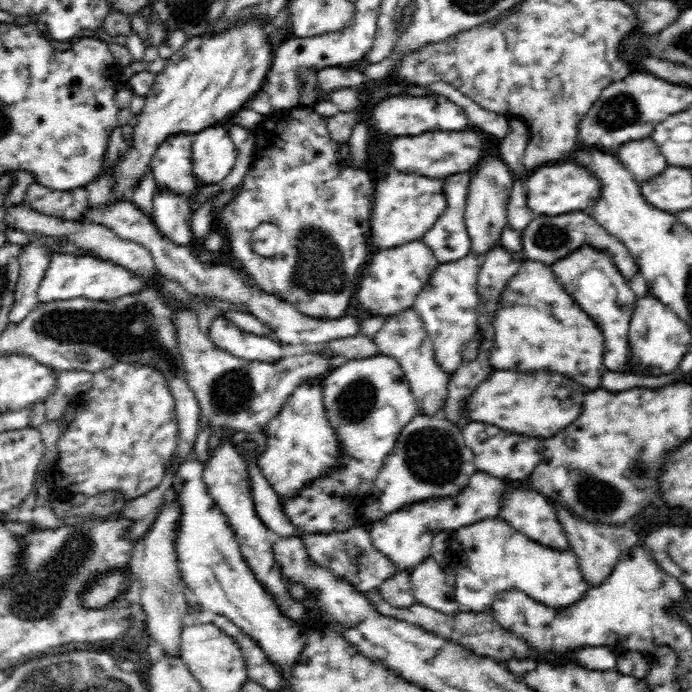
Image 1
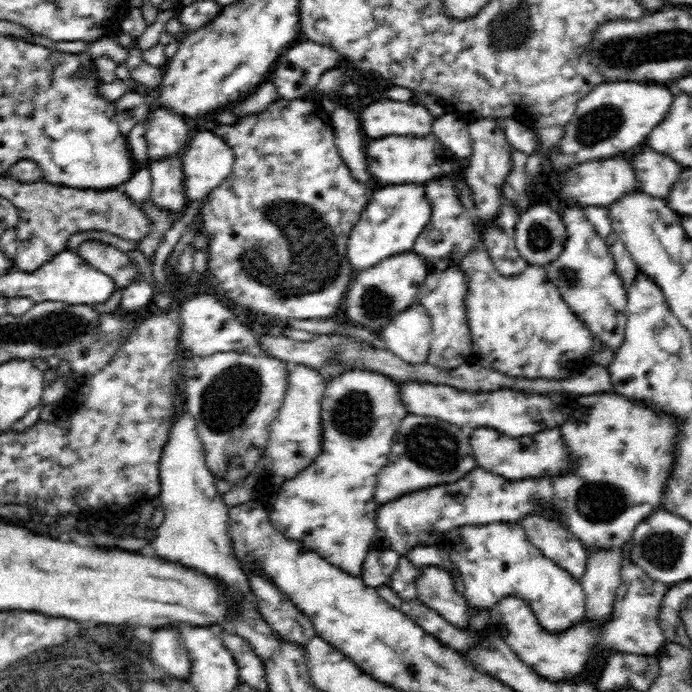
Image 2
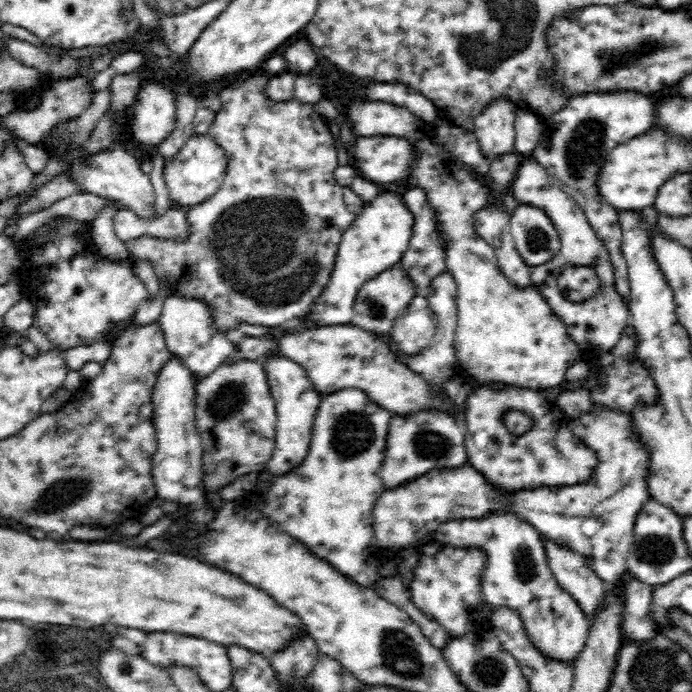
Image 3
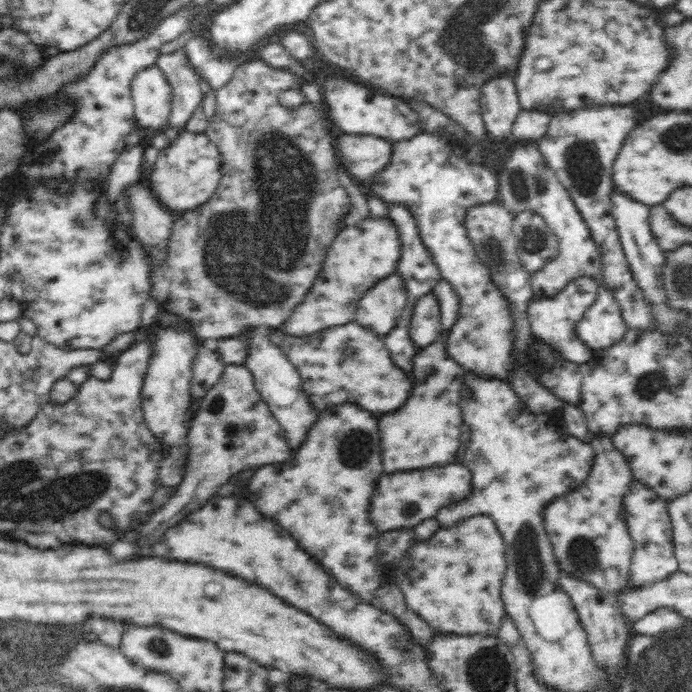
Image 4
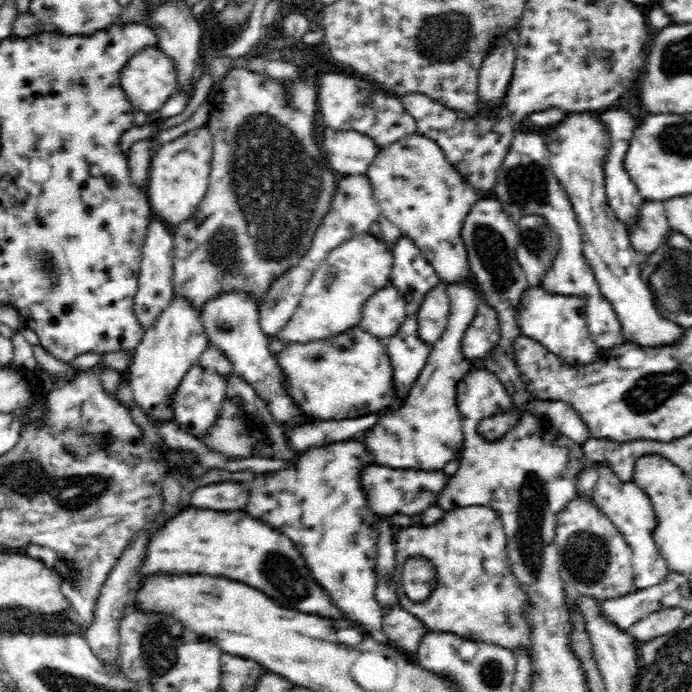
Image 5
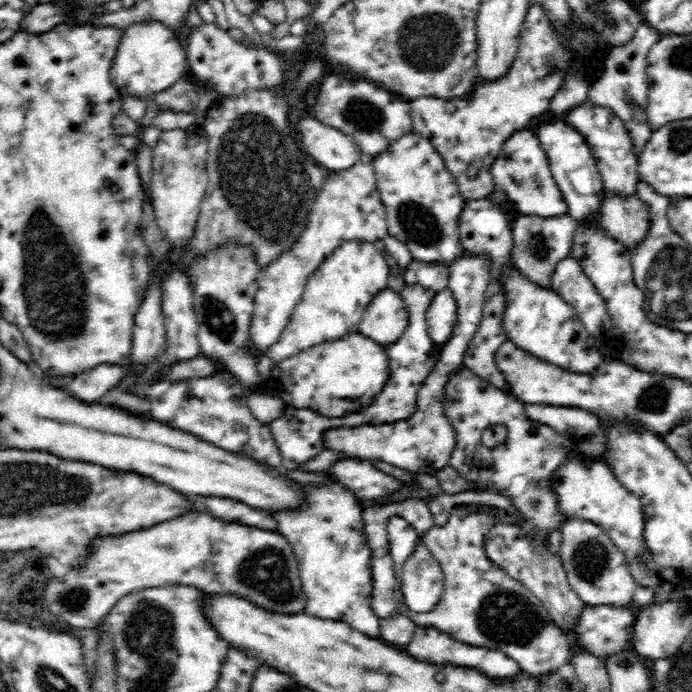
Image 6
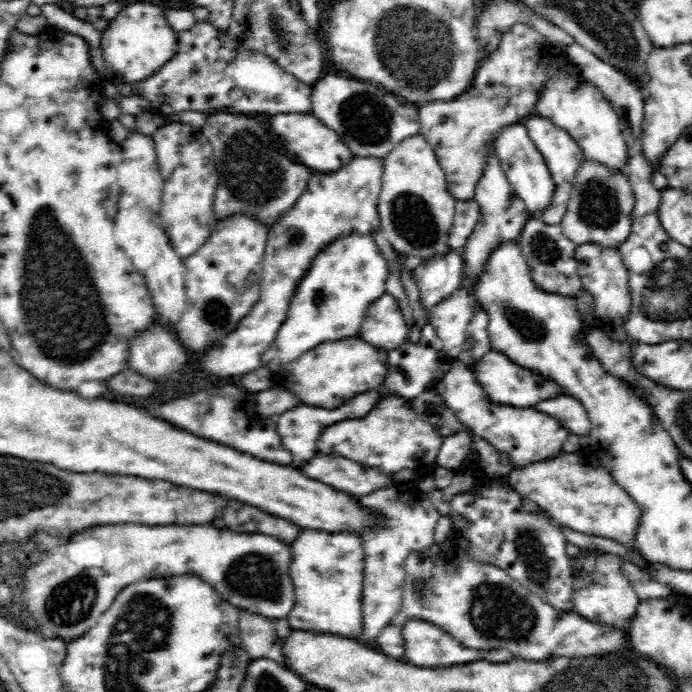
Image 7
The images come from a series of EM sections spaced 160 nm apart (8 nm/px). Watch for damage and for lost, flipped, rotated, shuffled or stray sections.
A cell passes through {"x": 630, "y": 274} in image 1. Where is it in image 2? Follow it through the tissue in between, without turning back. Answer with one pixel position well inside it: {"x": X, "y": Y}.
{"x": 540, "y": 233}

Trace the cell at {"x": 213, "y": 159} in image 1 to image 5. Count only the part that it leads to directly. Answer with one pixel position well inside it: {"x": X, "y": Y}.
{"x": 179, "y": 173}

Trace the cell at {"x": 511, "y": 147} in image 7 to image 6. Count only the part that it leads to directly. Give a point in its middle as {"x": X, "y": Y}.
{"x": 523, "y": 171}

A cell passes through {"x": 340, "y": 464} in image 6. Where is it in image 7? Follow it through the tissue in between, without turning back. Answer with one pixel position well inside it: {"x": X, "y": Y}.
{"x": 339, "y": 472}

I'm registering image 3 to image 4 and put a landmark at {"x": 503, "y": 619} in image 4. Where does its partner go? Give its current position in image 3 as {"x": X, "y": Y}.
{"x": 503, "y": 619}

